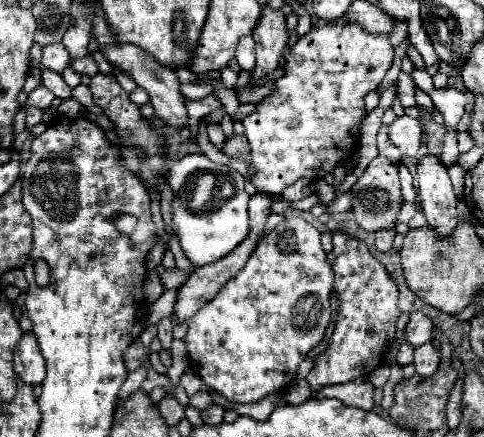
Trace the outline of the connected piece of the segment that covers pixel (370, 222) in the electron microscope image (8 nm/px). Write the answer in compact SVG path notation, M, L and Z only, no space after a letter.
M378 154L370 166L364 170L364 174L354 184L354 218L364 230L390 230L396 226L396 214L402 208L402 190L400 190L400 178L398 178L398 166L400 162L392 162L390 158Z

